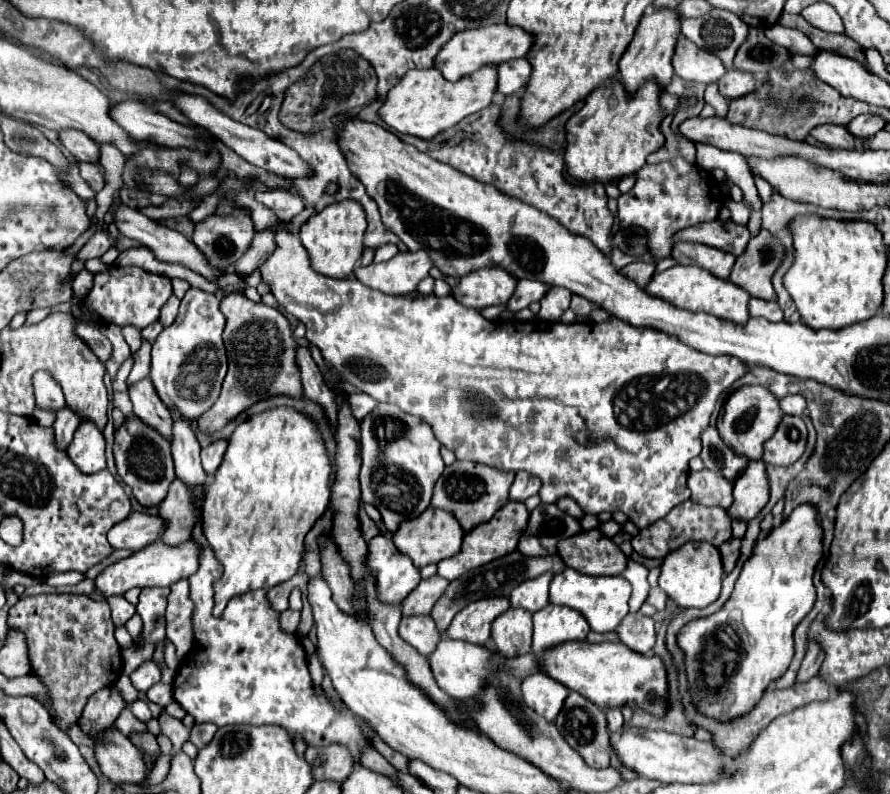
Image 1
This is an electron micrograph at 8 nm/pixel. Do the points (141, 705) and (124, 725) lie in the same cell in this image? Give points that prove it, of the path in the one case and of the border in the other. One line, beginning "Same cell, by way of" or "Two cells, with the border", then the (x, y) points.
Two cells, with the border (130, 709), (131, 712), (141, 722), (145, 723)

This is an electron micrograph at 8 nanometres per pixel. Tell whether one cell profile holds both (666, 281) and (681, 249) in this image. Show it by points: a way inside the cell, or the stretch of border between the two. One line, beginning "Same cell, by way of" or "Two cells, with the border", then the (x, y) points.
Two cells, with the border (675, 264), (700, 266), (701, 268), (704, 268), (705, 270), (711, 272), (711, 274), (714, 274), (717, 278), (722, 278), (723, 280), (729, 279)

